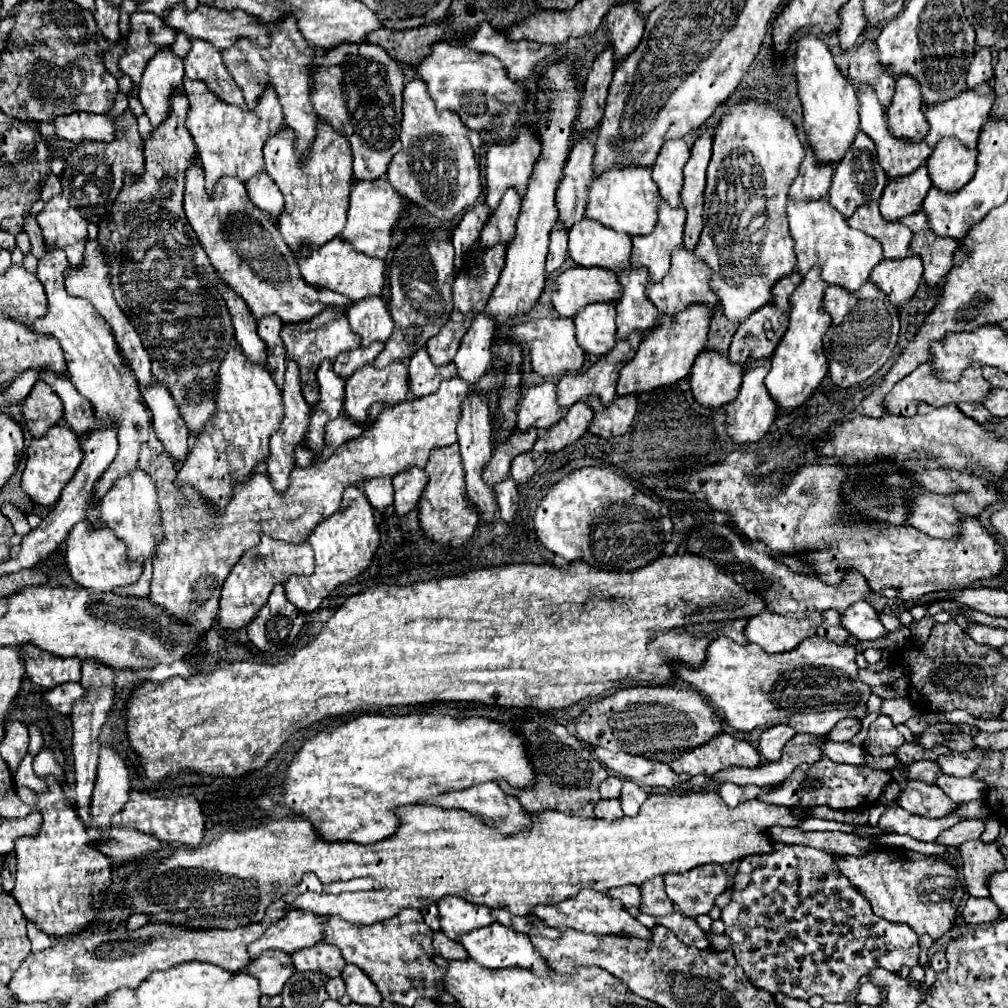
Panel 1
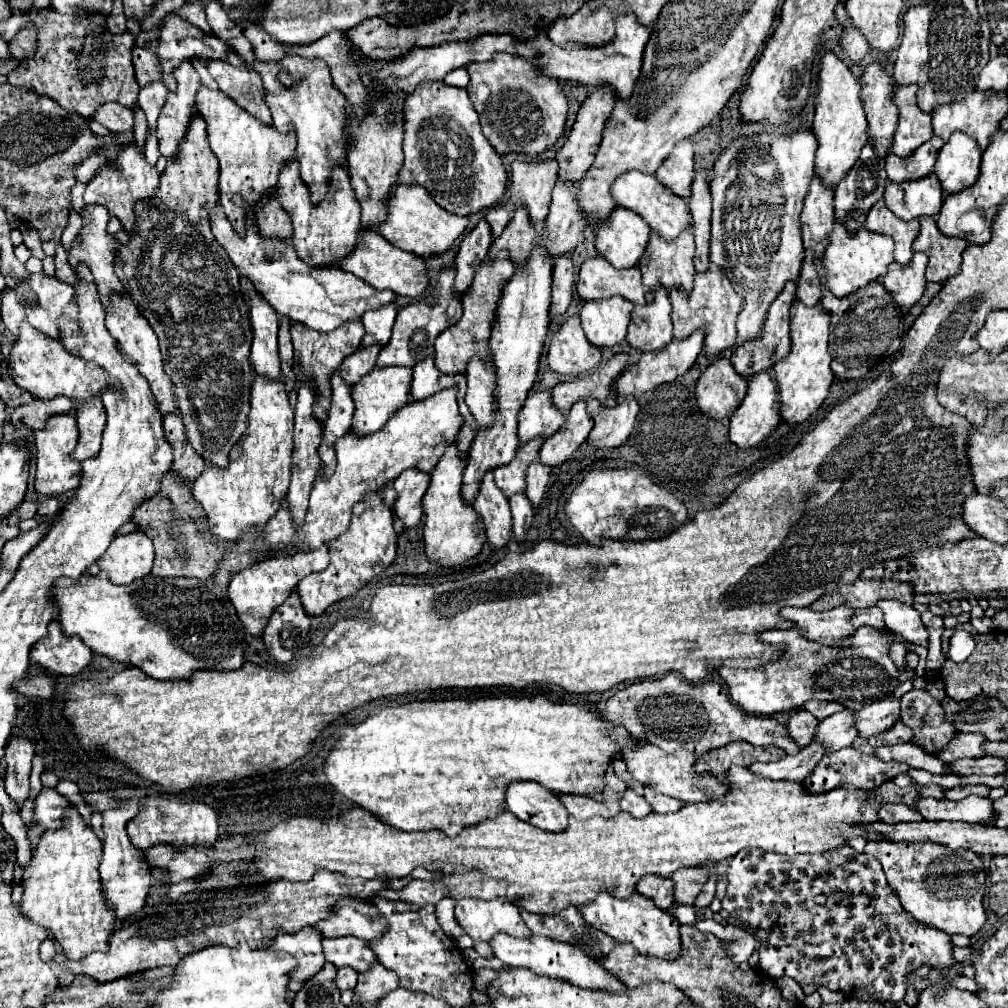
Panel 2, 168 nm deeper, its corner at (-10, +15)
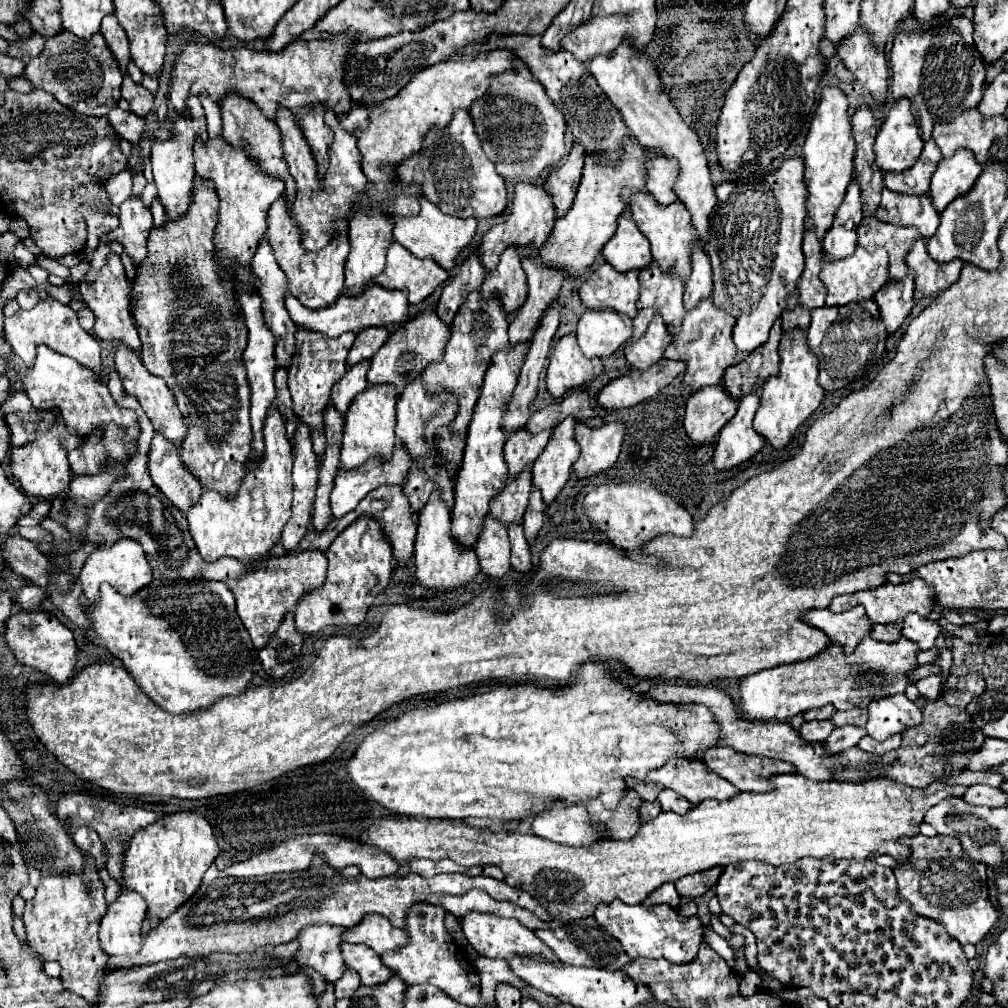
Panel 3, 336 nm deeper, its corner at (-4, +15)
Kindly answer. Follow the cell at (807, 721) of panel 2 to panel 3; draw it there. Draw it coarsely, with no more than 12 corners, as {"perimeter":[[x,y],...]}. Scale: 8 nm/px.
{"perimeter":[[830,720],[804,722],[798,734],[806,742],[824,742],[832,732]]}

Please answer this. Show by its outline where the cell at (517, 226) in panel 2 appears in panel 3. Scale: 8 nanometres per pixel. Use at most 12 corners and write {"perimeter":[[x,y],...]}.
{"perimeter":[[516,246],[486,274],[482,296],[500,292],[506,312],[524,304],[526,272]]}

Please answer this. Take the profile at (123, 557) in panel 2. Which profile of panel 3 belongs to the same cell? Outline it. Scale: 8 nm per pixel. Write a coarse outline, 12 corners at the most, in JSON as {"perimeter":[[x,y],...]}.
{"perimeter":[[136,540],[90,554],[78,580],[94,602],[100,584],[132,594],[152,580]]}

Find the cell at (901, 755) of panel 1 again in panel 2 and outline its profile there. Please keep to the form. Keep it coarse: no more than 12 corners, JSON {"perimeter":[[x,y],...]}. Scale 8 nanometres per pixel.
{"perimeter":[[958,734],[942,754],[944,762],[980,758],[986,738]]}

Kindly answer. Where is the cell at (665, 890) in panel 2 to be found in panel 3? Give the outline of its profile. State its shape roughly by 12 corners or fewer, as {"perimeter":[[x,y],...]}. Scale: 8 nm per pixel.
{"perimeter":[[664,884],[652,892],[656,902],[678,906],[680,896],[674,884]]}

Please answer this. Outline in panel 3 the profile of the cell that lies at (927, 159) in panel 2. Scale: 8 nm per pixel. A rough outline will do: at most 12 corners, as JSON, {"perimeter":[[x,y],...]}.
{"perimeter":[[934,140],[924,144],[916,164],[904,172],[886,172],[892,192],[928,194],[940,162]]}

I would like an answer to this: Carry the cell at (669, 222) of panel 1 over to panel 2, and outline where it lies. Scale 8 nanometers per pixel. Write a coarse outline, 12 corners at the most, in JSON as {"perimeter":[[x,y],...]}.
{"perimeter":[[692,228],[668,242],[650,234],[640,260],[646,302],[656,288],[692,288]]}

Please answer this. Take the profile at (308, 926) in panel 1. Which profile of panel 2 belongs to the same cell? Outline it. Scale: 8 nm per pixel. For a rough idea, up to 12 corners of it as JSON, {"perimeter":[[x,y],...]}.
{"perimeter":[[342,898],[316,924],[326,938],[366,942],[386,932],[386,918],[368,902]]}

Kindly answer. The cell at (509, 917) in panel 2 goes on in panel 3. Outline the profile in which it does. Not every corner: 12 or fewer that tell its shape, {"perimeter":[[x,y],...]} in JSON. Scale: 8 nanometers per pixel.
{"perimeter":[[468,912],[462,930],[474,950],[508,960],[542,954],[558,960],[514,918]]}

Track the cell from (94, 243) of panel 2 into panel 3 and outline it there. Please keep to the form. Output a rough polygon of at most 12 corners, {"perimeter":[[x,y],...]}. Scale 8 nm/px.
{"perimeter":[[110,252],[100,282],[80,284],[94,334],[140,350],[128,276]]}

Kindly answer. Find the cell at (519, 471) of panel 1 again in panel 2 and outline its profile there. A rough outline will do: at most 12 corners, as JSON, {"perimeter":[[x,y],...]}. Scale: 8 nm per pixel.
{"perimeter":[[538,460],[528,468],[526,496],[534,508],[542,502],[550,468]]}

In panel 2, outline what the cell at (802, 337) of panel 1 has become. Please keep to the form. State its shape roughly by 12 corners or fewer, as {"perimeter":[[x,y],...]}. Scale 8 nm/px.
{"perimeter":[[790,308],[792,350],[774,364],[780,418],[806,422],[834,380],[830,316]]}

